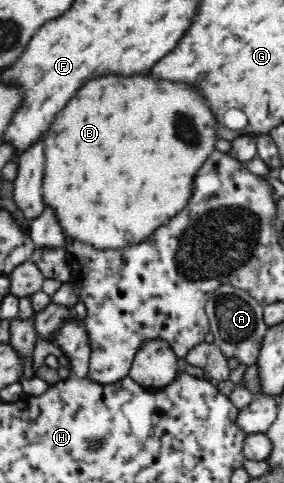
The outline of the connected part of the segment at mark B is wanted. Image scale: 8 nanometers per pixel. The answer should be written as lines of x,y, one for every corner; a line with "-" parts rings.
136,75
136,77
100,77
90,83
86,83
78,95
56,115
56,121
52,123
44,143
44,157
46,157
46,169
44,169
44,185
42,185
42,200
44,207
54,209
56,219
66,240
78,241
90,245
94,249
128,249
132,245
138,245
142,241
148,241
156,229
168,224
176,213
180,213
192,195
193,181
196,172
199,171
208,156
215,150
214,145
219,137
216,135
216,119
206,107
206,101
188,85
182,83
170,83
170,81
156,81
150,75

